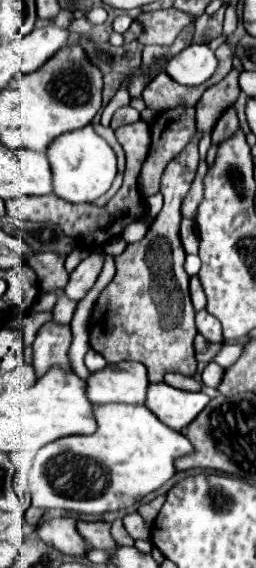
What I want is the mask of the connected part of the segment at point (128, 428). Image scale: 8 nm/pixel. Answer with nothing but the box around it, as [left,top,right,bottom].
[28,403,194,515]

